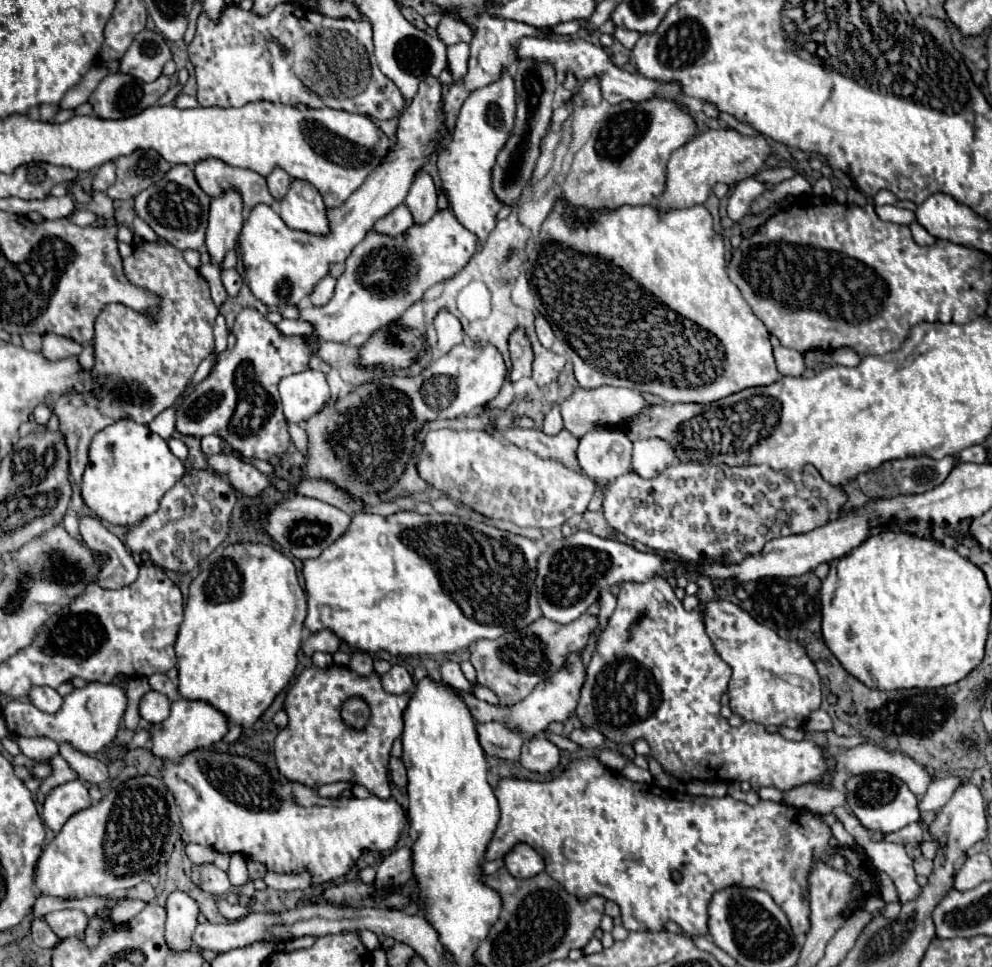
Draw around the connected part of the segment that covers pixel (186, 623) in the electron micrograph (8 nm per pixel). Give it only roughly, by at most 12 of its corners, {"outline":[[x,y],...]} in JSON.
{"outline":[[261,543],[213,551],[179,693],[249,729],[289,685],[307,595]]}

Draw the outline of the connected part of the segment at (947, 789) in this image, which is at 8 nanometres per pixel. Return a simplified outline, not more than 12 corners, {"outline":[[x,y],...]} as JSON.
{"outline":[[963,777],[935,779],[921,797],[921,811],[939,811],[963,783]]}

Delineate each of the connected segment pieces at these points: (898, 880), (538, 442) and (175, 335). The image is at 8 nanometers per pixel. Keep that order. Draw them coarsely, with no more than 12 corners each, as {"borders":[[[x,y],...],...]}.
{"borders":[[[845,807],[833,813],[891,877],[901,903],[921,895],[913,859],[903,845],[873,843]],[[507,429],[503,435],[541,459],[553,459],[581,473],[569,431]],[[139,243],[121,303],[95,321],[99,387],[55,399],[69,473],[93,435],[149,425],[213,351],[207,281],[171,245]]]}

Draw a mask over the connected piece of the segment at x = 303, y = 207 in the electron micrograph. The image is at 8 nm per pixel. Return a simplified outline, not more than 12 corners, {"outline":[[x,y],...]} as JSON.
{"outline":[[293,181],[281,205],[287,227],[329,235],[323,197]]}

